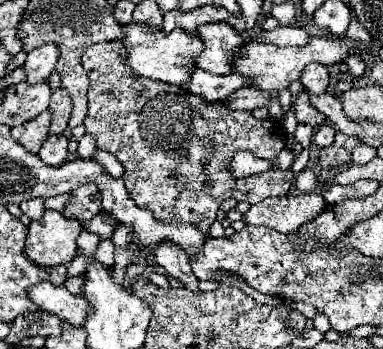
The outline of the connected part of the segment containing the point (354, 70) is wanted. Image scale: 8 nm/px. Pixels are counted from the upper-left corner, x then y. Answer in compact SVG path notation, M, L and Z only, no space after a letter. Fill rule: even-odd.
M348 55L344 61L346 61L346 65L348 65L348 69L350 69L350 73L354 77L360 77L364 73L364 69L366 69L366 63L362 61L360 55Z

